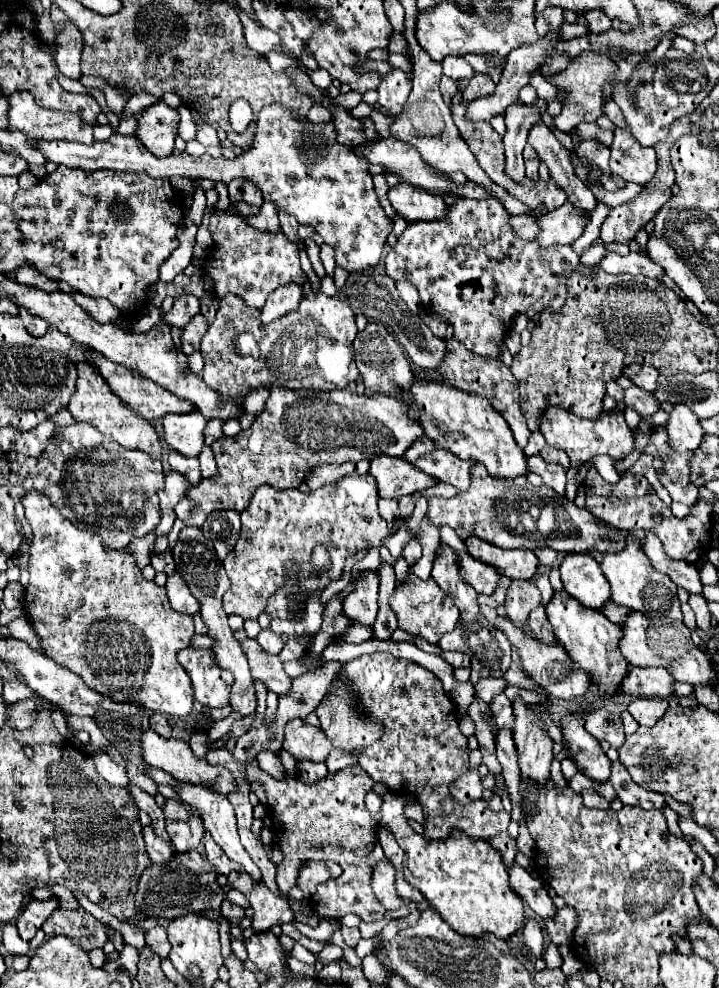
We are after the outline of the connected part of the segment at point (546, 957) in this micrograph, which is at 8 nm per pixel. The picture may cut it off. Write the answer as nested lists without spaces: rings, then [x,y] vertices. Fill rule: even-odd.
[[[549,943],[543,951],[543,961],[547,963],[549,969],[555,969],[555,967],[561,967],[563,965],[563,957],[559,953],[559,947],[555,943]]]

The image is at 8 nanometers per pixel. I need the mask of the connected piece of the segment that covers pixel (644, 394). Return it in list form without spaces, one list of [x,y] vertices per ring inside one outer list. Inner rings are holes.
[[[629,387],[625,389],[625,405],[631,405],[637,409],[637,413],[645,419],[651,417],[655,411],[659,411],[659,401],[653,393],[641,389],[641,387]]]

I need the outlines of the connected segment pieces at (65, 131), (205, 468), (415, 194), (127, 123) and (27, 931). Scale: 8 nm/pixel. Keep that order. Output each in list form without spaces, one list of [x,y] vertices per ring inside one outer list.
[[[27,91],[13,93],[7,97],[7,101],[9,101],[9,113],[7,113],[9,129],[19,129],[33,139],[45,139],[45,141],[73,141],[73,143],[85,143],[85,145],[95,143],[93,125],[85,123],[77,113],[43,109],[33,101],[33,95],[29,95]]]
[[[203,447],[201,455],[199,455],[199,461],[201,461],[201,473],[203,473],[203,479],[211,479],[215,473],[217,473],[217,465],[215,465],[215,459],[213,459],[213,453],[211,453],[211,447]]]
[[[399,183],[389,189],[387,197],[395,213],[407,223],[445,217],[445,201],[439,195],[429,195],[429,191],[421,191],[421,187]]]
[[[141,111],[135,113],[135,115],[131,115],[129,119],[123,119],[117,131],[125,133],[125,135],[135,135],[137,133],[137,119],[139,119],[139,115],[141,115]]]
[[[53,897],[53,899],[47,899],[47,901],[37,901],[37,899],[29,899],[27,905],[23,907],[23,911],[19,913],[17,917],[17,931],[19,931],[19,937],[25,939],[25,941],[31,941],[35,937],[35,933],[41,929],[41,925],[45,923],[45,919],[55,911],[59,909],[59,899]]]

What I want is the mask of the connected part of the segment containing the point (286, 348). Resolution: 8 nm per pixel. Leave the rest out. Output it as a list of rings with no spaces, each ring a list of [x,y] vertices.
[[[309,293],[297,311],[269,325],[261,323],[261,311],[245,307],[235,295],[225,295],[219,301],[215,321],[201,341],[201,355],[205,359],[203,379],[217,391],[237,391],[241,401],[249,387],[265,383],[313,391],[343,389],[359,375],[353,359],[355,335],[355,313],[349,303],[323,293]]]

